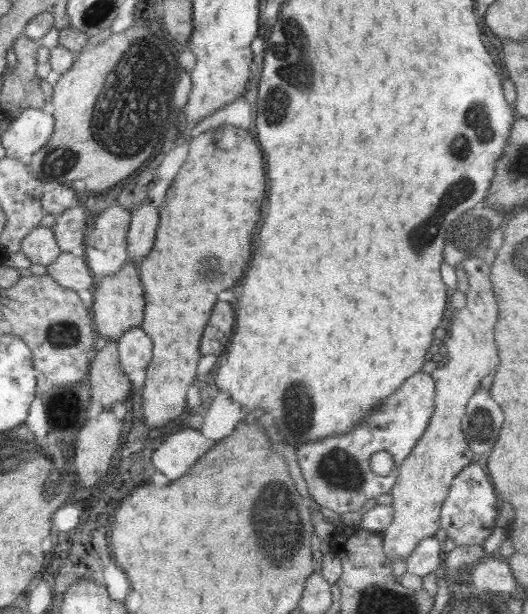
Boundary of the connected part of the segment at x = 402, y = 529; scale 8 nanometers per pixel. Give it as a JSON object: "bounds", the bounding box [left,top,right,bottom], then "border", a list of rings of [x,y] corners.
{"bounds":[381,254,498,561],"border":[[[479,254],[469,255],[461,264],[468,274],[469,289],[464,292],[467,303],[463,308],[449,309],[445,319],[448,335],[441,344],[448,349],[448,363],[431,373],[436,399],[429,427],[400,464],[399,474],[391,489],[394,517],[381,535],[384,551],[392,561],[397,558],[406,561],[422,538],[434,536],[441,529],[441,508],[452,480],[461,469],[476,460],[472,459],[476,454],[470,451],[471,447],[468,447],[461,429],[467,403],[481,389],[482,379],[498,367],[498,353],[494,345],[498,307],[490,285],[489,265]]]}

